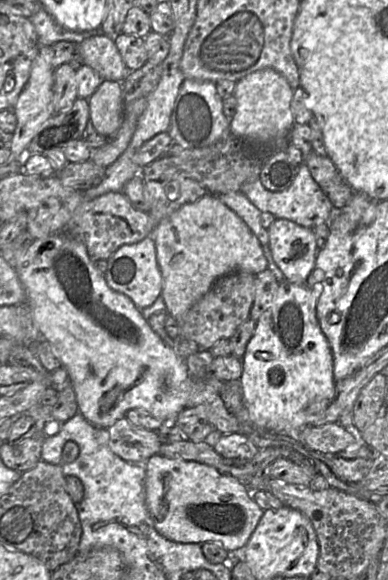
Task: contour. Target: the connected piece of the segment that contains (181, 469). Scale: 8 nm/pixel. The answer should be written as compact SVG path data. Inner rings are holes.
M159 453L151 456L144 465L146 506L160 535L177 543L216 542L225 548L229 555L243 550L264 513L243 482L232 475L218 471L213 466L168 458Z

